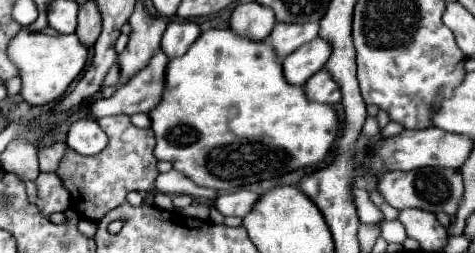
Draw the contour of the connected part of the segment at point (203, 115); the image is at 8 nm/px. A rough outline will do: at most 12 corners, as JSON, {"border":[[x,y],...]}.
{"border":[[269,42],[169,60],[157,160],[219,192],[317,166],[337,112]]}

